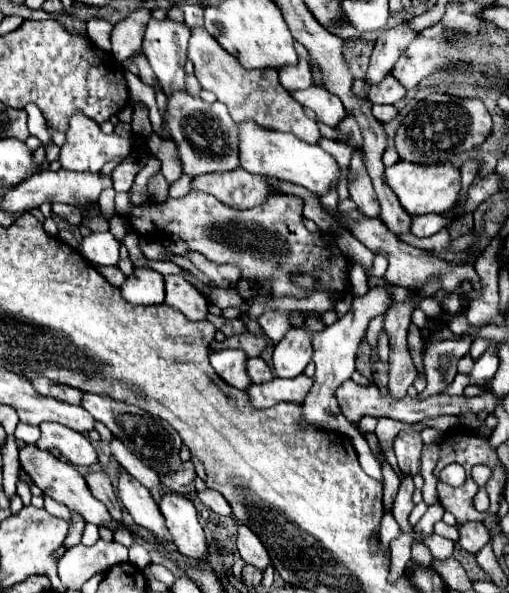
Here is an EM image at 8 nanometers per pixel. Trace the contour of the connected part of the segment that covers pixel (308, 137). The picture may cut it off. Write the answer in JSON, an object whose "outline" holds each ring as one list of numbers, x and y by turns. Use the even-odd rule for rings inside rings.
{"outline":[[204,27,192,29,192,37,188,45,188,59,194,63,194,75,198,77,200,85,212,91,228,107,228,113,236,123,254,121,262,129,294,133,304,143,316,145,320,141,322,135,318,131,318,123,308,119,304,115,304,107,280,85,276,69,246,71,230,53,226,53,216,43,216,39,208,35]]}

